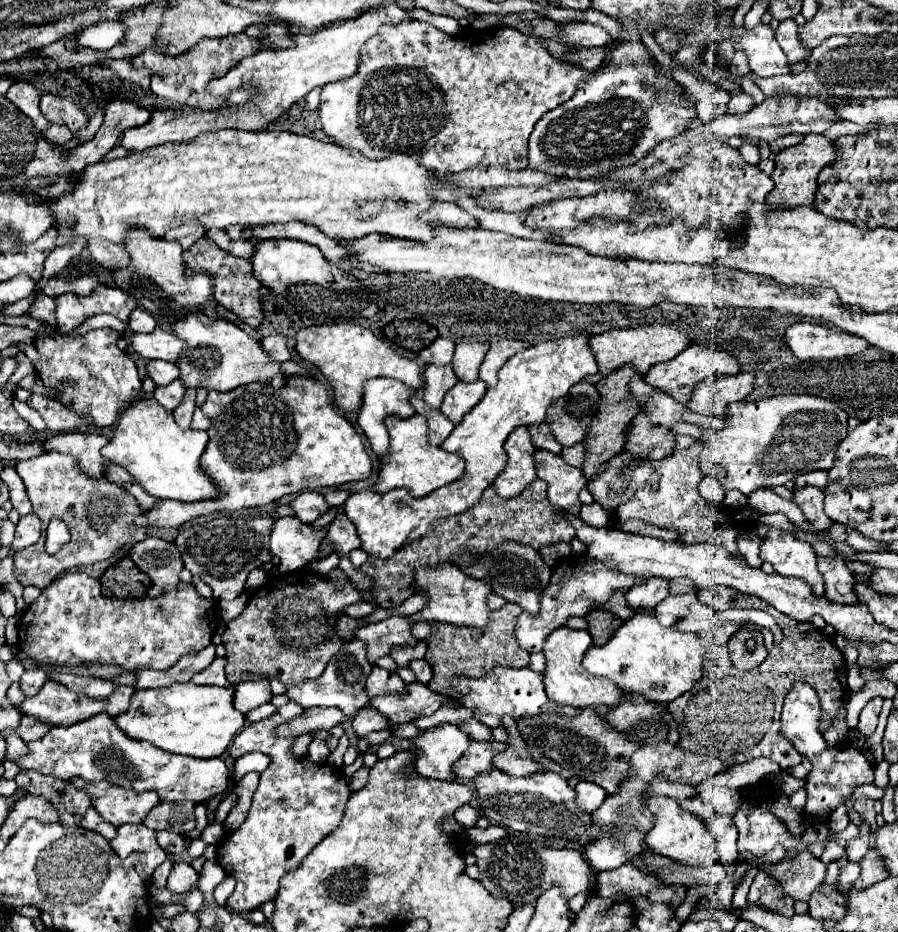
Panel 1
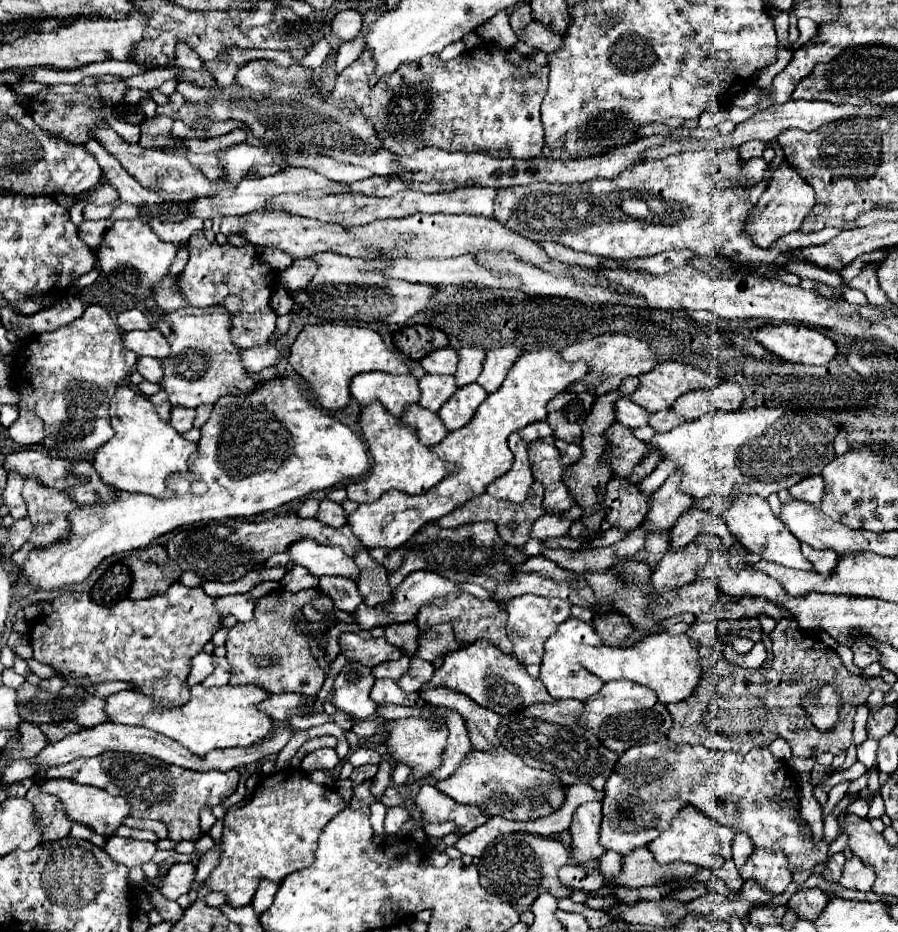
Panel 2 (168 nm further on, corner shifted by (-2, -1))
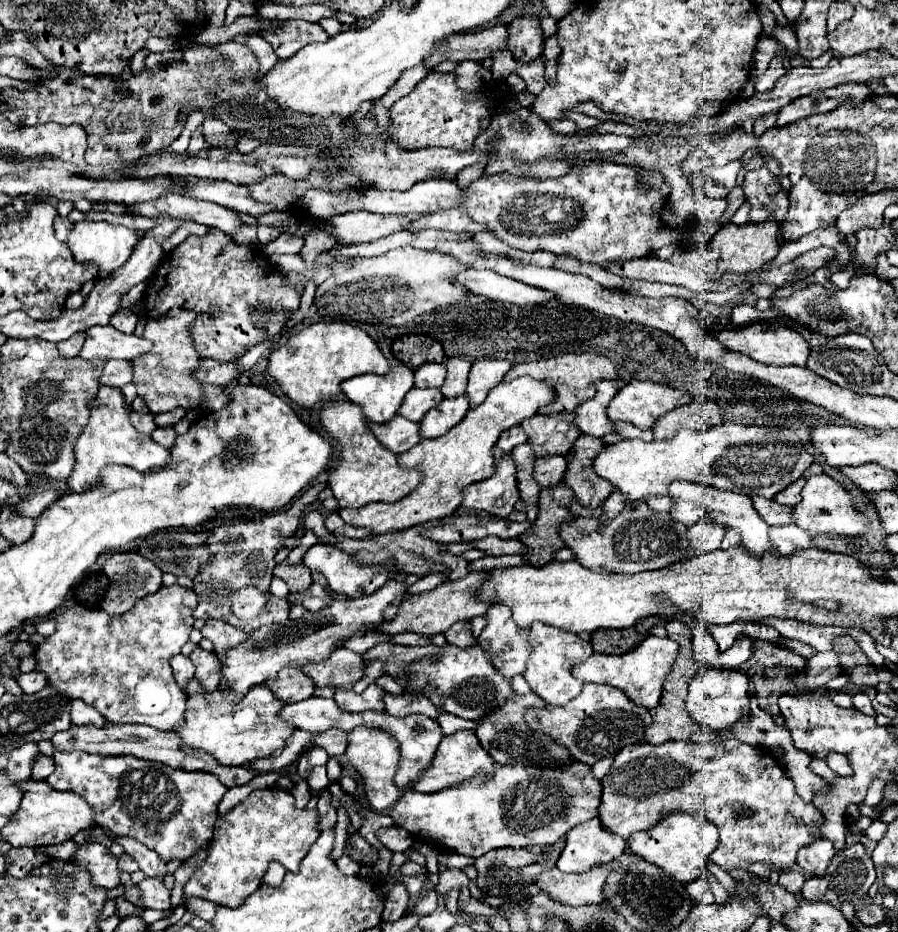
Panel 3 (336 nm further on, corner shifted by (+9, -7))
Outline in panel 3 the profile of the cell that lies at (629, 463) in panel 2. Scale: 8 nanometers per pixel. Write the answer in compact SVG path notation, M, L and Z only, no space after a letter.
M580 435L568 453L568 467L564 475L566 487L570 487L584 507L600 507L604 499L612 493L614 485L598 477L592 471L592 459L604 449L604 443L596 437Z

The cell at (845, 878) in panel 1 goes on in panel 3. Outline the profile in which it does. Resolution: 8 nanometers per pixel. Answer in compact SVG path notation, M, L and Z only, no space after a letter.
M816 839L814 843L802 847L796 855L796 863L800 869L808 871L814 877L820 877L826 873L826 867L830 865L834 857L834 847L828 843L828 839Z

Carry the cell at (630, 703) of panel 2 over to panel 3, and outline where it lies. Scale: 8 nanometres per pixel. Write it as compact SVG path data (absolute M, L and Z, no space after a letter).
M586 683L578 697L570 699L566 705L546 705L544 709L528 707L524 721L530 731L550 735L554 743L564 745L576 761L594 765L598 759L620 751L626 745L638 743L644 731L652 725L650 711L634 705L620 689L610 685Z

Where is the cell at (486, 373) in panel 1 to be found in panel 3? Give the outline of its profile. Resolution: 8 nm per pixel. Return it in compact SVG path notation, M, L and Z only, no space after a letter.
M486 359L486 361L474 361L472 371L468 377L466 397L470 399L470 409L478 407L492 387L496 387L504 375L510 371L512 363L504 359Z

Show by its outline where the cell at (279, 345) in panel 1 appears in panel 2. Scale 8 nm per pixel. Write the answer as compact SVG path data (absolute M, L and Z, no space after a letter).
M273 341L243 351L243 365L251 373L259 373L261 369L271 367L271 365L277 365L277 363L279 363L279 349L275 347Z

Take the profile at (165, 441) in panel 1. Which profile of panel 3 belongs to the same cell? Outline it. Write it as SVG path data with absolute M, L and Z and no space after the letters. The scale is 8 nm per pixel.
M100 385L98 395L90 403L90 421L82 429L80 437L76 439L74 445L74 471L68 475L66 483L70 491L80 493L84 485L94 483L98 479L98 473L104 465L116 463L116 465L128 465L138 471L152 471L158 467L164 467L168 461L168 449L160 447L152 437L138 433L132 423L130 423L130 413L124 403L124 395L120 389Z

